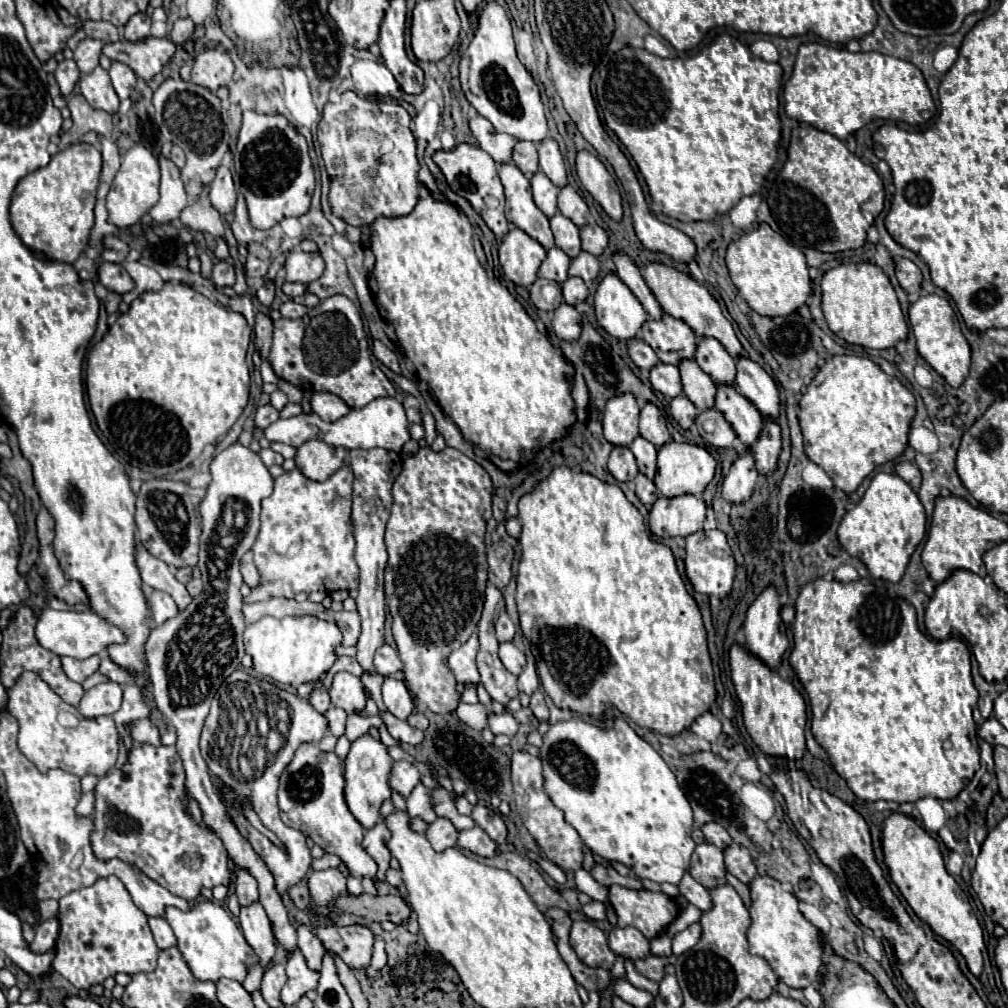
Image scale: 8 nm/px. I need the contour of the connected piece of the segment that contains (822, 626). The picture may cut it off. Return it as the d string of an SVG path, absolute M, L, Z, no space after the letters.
M817 578L805 584L797 598L797 618L793 624L793 652L791 652L791 666L797 672L805 692L809 694L809 704L813 712L811 730L815 740L827 750L829 760L837 774L847 782L847 786L855 792L861 800L893 800L893 802L917 802L923 796L933 796L939 800L955 798L973 778L973 774L980 769L980 751L978 746L977 725L973 719L973 706L977 704L977 690L971 678L971 654L963 640L947 638L945 640L931 640L927 638L917 626L917 612L915 608L899 598L897 594L887 594L875 588L867 580L855 582L839 582L835 578Z

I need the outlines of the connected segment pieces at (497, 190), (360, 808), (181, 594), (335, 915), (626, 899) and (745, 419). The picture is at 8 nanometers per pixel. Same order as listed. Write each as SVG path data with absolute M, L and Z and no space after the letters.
M457 144L453 150L437 150L433 154L433 162L441 168L449 188L459 194L461 198L465 198L473 210L485 220L485 224L493 230L493 234L497 238L503 238L507 234L507 218L503 214L503 204L505 204L505 196L503 196L503 186L501 186L501 180L497 176L497 164L495 160L485 152L481 150L479 146L473 146L473 144Z
M363 734L351 742L351 750L345 756L345 774L343 774L345 802L363 828L373 828L381 820L379 808L385 800L391 798L391 786L389 786L391 766L393 766L393 758L389 756L389 750L381 740L373 738L371 734Z
M137 540L135 544L135 562L141 574L143 584L171 594L171 598L177 602L179 610L183 610L193 598L185 590L185 586L175 578L175 572L169 564L165 564L161 558L147 552L147 548Z
M387 894L387 896L339 896L335 900L333 910L329 914L329 920L337 926L349 926L349 924L363 924L365 922L383 922L389 920L393 924L405 924L411 916L411 908L407 900L403 900L399 894Z
M619 884L609 888L609 902L617 912L619 928L633 926L649 940L665 934L667 926L679 916L679 904L661 892L629 890Z
M717 384L715 408L727 416L727 422L735 428L745 446L751 446L757 440L759 428L763 426L763 416L733 384Z

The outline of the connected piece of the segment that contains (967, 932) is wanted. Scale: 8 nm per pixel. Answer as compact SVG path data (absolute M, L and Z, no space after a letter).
M891 814L883 820L881 828L881 846L885 864L889 868L889 876L893 884L899 888L907 904L913 908L913 912L931 926L935 934L951 942L967 960L967 966L971 974L979 976L983 968L983 930L979 926L979 920L973 916L971 904L961 890L961 886L955 882L955 878L945 870L945 862L939 850L939 844L931 834L919 826L913 818L905 814Z

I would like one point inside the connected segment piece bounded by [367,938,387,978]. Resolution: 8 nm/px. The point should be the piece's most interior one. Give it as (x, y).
(379, 958)

